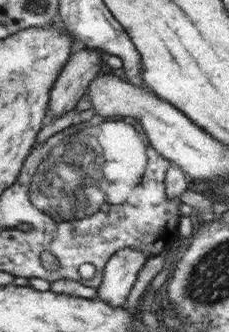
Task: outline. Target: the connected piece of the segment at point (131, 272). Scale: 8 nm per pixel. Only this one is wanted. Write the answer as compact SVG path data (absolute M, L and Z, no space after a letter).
M135 247L118 250L104 266L103 281L95 287L94 299L106 300L112 307L122 306L146 261L147 256Z

